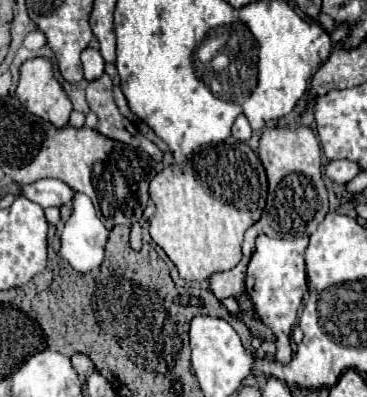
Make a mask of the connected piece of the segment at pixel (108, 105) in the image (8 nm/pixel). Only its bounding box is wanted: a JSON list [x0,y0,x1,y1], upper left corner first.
[86,74,160,160]

